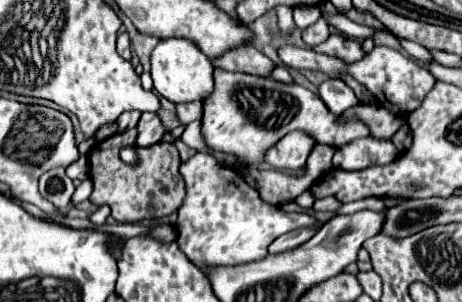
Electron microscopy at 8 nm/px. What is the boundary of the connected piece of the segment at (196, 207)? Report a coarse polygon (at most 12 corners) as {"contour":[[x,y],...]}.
{"contour":[[211,155],[181,163],[177,245],[205,275],[319,225]]}

